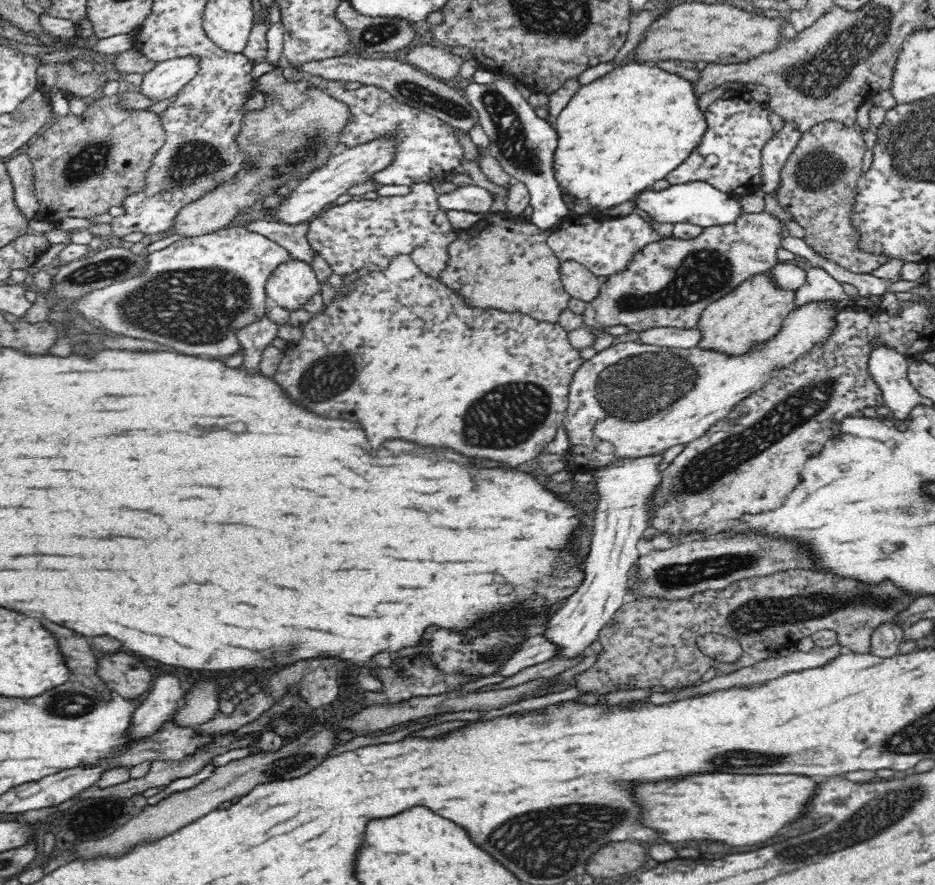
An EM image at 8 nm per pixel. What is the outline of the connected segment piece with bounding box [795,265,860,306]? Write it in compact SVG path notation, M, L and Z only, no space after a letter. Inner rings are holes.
M812 265L812 268L807 271L806 283L795 291L796 306L808 304L808 302L822 302L822 300L841 302L846 299L853 299L857 302L860 301L860 296L848 297L841 284L820 265Z

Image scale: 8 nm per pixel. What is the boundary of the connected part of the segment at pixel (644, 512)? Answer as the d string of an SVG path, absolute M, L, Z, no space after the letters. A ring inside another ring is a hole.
M652 454L638 460L614 459L604 466L586 468L586 472L596 478L598 486L598 506L592 524L586 580L578 592L544 624L546 630L542 636L557 648L553 660L574 660L584 654L584 650L598 640L602 627L611 622L616 610L624 604L624 596L628 592L628 568L638 558L636 542L640 540L644 528L650 526L648 504L662 480L662 458L664 454Z

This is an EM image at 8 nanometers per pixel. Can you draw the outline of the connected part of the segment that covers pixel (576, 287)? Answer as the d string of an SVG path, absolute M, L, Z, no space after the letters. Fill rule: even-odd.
M559 259L560 281L572 298L591 302L598 296L600 282L586 266L570 259Z

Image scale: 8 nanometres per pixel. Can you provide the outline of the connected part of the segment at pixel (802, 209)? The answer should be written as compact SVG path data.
M825 120L802 133L780 171L780 184L775 190L776 202L804 229L801 238L820 258L854 273L872 273L888 262L885 256L866 254L857 248L857 232L851 224L856 185L862 176L862 155L866 143L860 131L852 130L840 120Z

